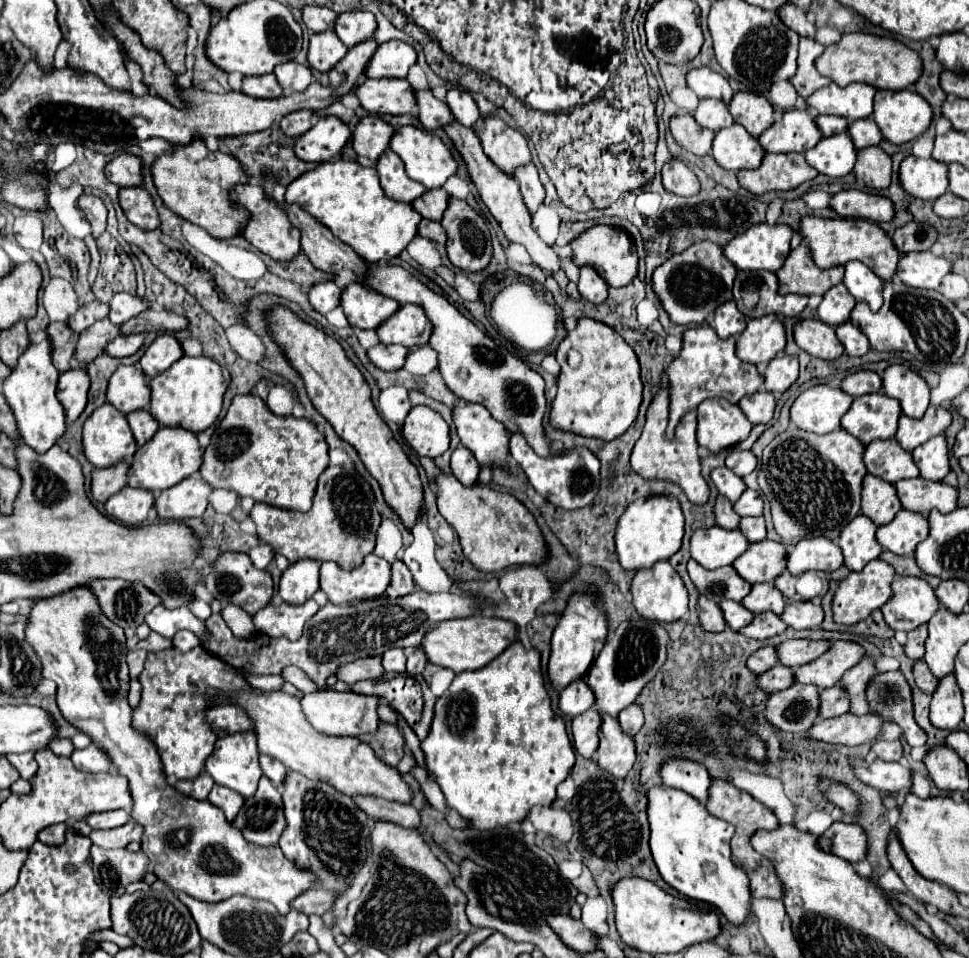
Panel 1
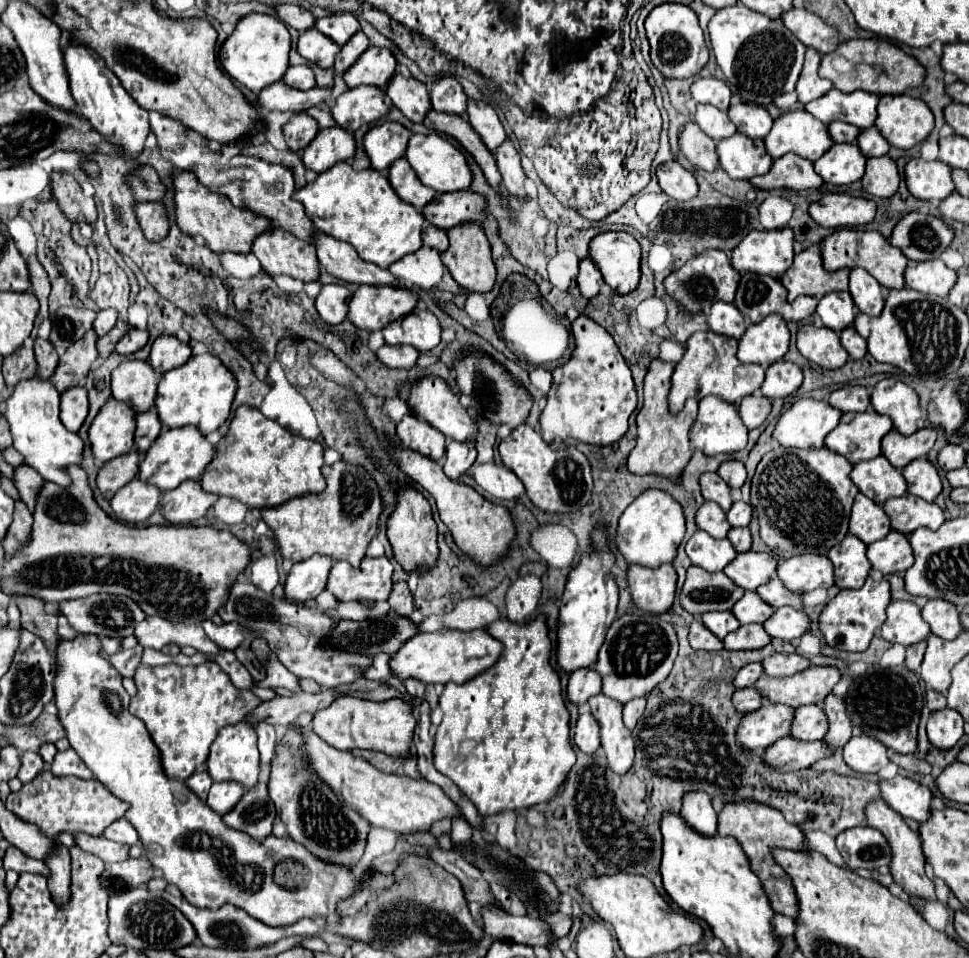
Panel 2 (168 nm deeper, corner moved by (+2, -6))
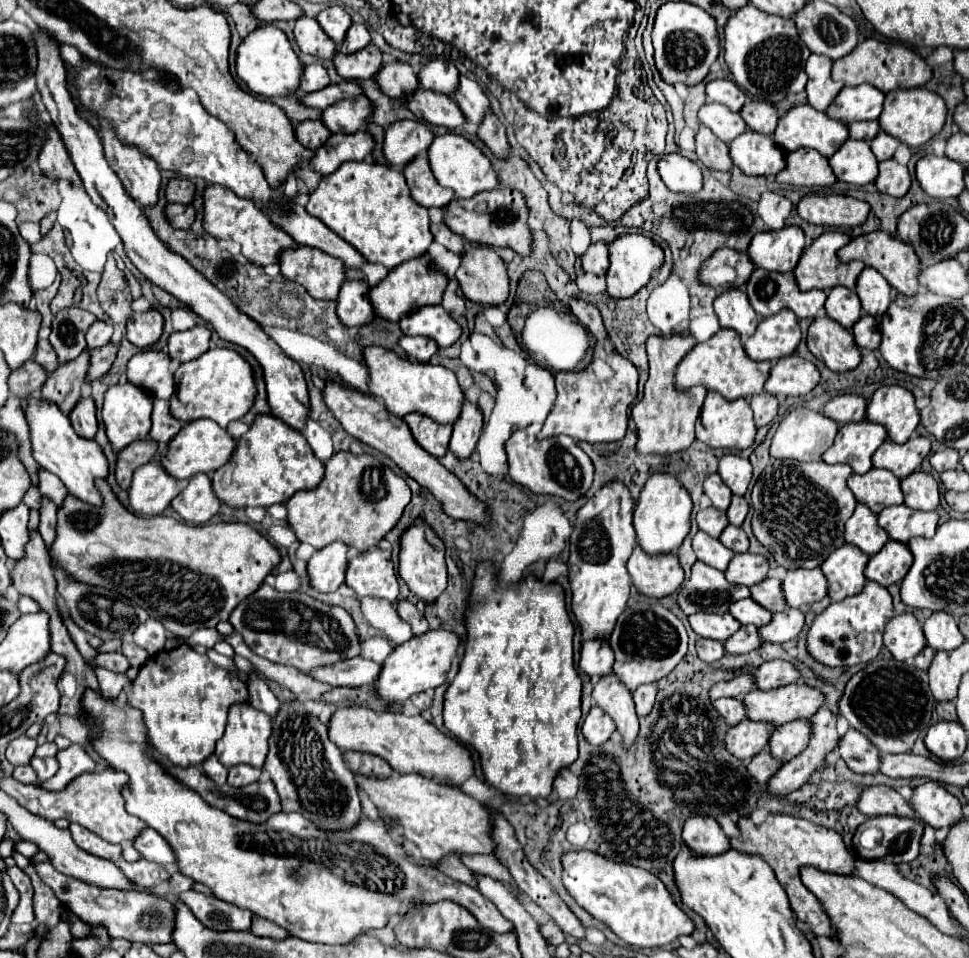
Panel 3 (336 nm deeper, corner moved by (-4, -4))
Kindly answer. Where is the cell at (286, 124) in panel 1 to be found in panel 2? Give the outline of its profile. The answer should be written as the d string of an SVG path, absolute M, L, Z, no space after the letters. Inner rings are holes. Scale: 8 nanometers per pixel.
M301 112L301 114L295 114L285 126L283 126L283 136L285 136L285 142L291 150L301 150L305 148L313 138L315 134L319 132L319 126L317 122Z

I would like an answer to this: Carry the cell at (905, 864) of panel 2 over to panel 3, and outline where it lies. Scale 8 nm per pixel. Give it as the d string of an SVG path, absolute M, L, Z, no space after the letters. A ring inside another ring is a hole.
M867 786L857 806L865 816L903 816L915 818L913 808L889 786Z

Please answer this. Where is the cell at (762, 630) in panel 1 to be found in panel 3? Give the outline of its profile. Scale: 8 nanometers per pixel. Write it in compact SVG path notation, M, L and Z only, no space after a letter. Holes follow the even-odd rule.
M749 624L749 626L741 626L731 638L727 638L725 650L729 654L747 654L761 644L763 644L763 638L759 636L759 628Z

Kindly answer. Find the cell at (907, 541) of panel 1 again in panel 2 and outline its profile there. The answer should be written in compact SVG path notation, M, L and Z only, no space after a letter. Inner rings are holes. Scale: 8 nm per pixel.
M893 530L883 538L867 546L867 558L873 570L879 570L883 576L903 574L913 566L913 550L905 534L895 534Z

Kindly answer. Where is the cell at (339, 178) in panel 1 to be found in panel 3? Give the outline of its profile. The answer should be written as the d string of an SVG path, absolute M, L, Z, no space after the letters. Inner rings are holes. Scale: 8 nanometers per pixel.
M345 162L333 174L321 178L319 186L309 194L305 208L311 216L323 220L325 226L355 246L367 262L383 264L389 270L401 262L423 256L433 242L427 208L411 198L403 174L389 166Z

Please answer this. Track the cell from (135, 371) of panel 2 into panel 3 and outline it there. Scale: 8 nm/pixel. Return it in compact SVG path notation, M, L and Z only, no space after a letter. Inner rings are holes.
M141 350L129 360L125 378L129 384L149 392L151 396L169 400L175 390L175 380L169 366L171 360L167 354L157 350Z

